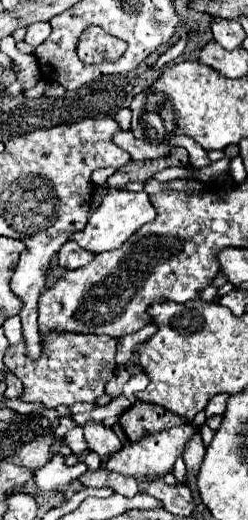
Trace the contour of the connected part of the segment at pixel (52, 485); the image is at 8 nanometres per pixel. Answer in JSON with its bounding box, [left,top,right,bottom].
[34,454,85,492]

